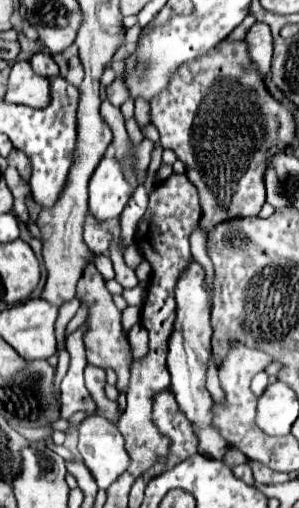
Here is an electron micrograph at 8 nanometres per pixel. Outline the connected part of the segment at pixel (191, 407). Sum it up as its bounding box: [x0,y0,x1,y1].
[167,259,229,461]

